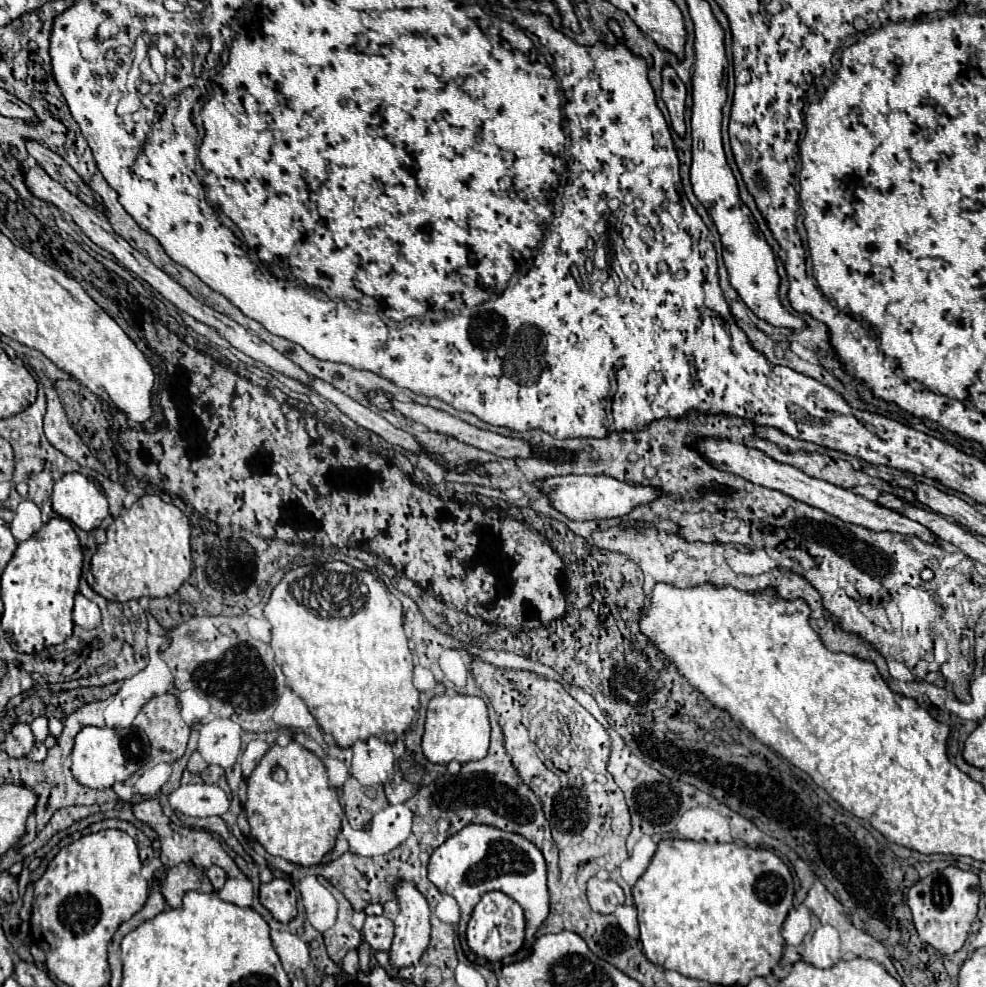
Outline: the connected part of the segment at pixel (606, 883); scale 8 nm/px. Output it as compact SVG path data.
M597 876L587 882L587 898L591 908L599 914L613 914L615 908L625 900L619 884L613 880L599 880Z

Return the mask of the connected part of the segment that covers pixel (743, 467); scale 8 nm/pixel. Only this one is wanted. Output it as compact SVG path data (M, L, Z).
M703 438L699 440L697 444L699 452L705 456L705 460L709 464L713 464L715 468L719 470L725 470L725 472L733 472L753 484L761 484L761 486L767 486L767 488L775 488L775 490L781 490L785 492L787 496L795 498L795 500L801 500L809 506L815 506L815 508L821 508L825 510L827 514L833 514L837 516L839 520L843 522L851 522L851 524L857 524L857 526L865 526L869 530L875 530L875 532L881 532L881 530L889 530L889 532L899 532L899 534L913 534L925 542L931 542L931 544L939 544L939 538L923 524L899 514L899 512L891 512L891 508L883 508L879 506L877 502L871 502L871 500L865 500L863 496L851 492L851 490L845 490L845 488L839 488L839 486L833 486L829 482L823 482L823 480L815 480L815 478L809 478L807 474L803 474L801 470L789 466L789 464L779 464L775 460L771 460L769 456L765 456L763 452L759 450L753 450L753 448L747 448L745 444L735 444L731 440L713 440L713 438Z

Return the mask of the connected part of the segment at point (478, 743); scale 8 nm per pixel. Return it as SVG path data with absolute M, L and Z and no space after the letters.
M465 694L435 696L431 698L425 716L423 754L433 764L449 764L451 760L465 764L471 760L479 760L487 754L490 732L487 704L479 696L465 696Z

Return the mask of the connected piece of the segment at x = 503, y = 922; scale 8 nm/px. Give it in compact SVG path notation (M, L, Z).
M487 892L471 914L471 920L467 924L467 942L477 956L487 958L491 962L497 962L505 956L519 952L525 942L523 908L503 892Z

